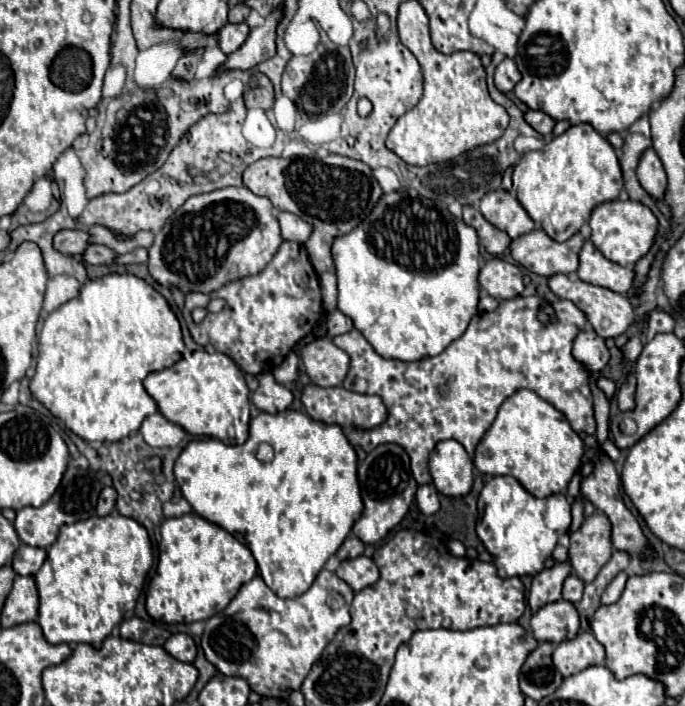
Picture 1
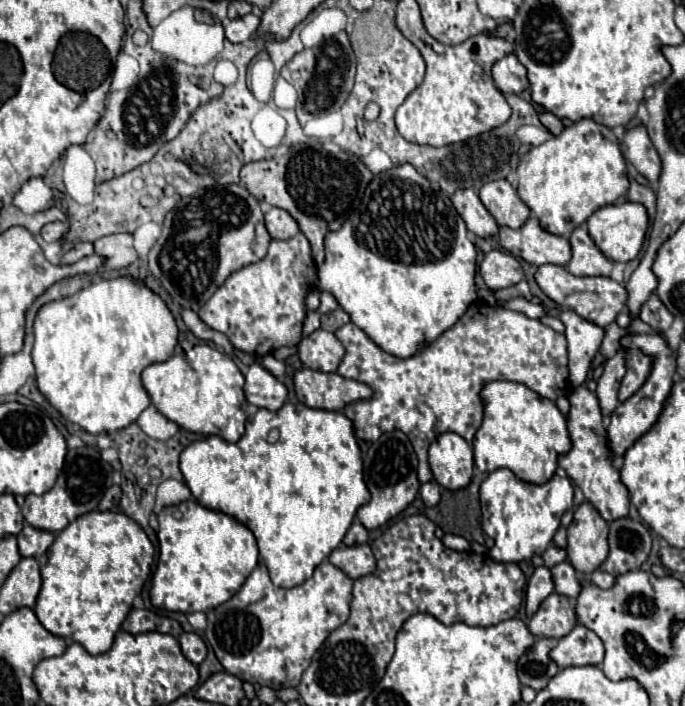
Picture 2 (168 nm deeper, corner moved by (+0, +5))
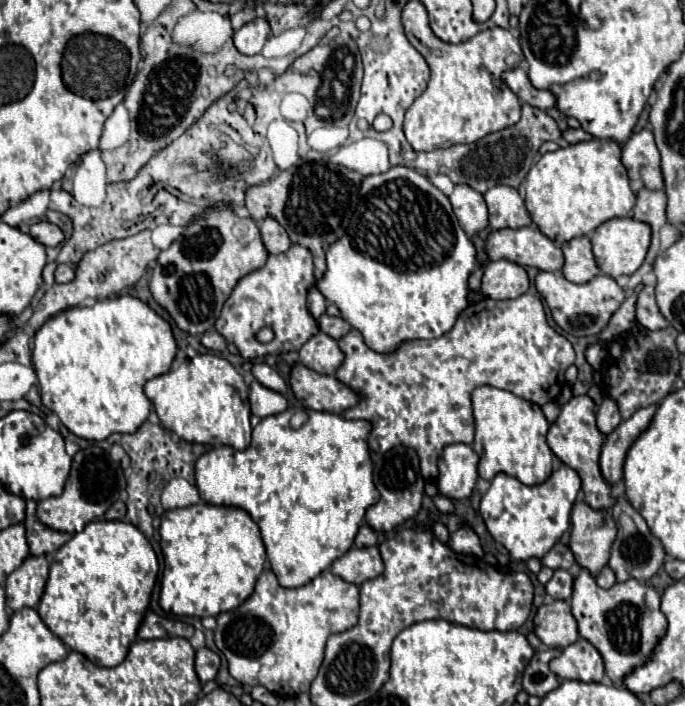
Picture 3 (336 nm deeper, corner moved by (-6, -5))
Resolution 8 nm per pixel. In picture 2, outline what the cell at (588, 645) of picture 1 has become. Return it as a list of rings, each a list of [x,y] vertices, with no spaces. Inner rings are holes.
[[[576,624],[570,634],[558,640],[556,648],[552,648],[550,652],[550,658],[560,668],[600,664],[604,658],[604,644],[592,630],[582,624]]]

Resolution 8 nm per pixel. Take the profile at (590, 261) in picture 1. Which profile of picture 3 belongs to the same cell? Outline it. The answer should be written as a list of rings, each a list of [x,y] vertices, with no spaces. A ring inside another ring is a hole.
[[[586,236],[574,238],[570,242],[562,242],[560,250],[564,254],[562,274],[566,280],[570,280],[574,284],[584,284],[600,272],[594,262],[590,240]]]

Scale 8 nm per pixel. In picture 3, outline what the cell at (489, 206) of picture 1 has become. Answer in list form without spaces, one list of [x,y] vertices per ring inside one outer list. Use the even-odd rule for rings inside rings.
[[[498,184],[484,194],[488,204],[488,224],[492,230],[500,228],[524,228],[532,224],[532,218],[524,206],[516,188]]]

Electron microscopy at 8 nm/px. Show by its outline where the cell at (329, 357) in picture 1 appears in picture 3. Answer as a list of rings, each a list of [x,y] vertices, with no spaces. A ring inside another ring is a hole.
[[[324,332],[312,336],[300,348],[300,362],[320,374],[334,374],[336,368],[342,364],[342,360],[344,354],[338,348],[338,342],[332,340],[330,336],[324,336]]]

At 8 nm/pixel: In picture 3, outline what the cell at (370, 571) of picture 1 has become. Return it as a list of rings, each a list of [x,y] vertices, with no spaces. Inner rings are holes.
[[[378,546],[350,548],[340,560],[332,564],[332,572],[356,586],[360,586],[370,578],[380,576],[384,572],[384,564],[382,564]]]

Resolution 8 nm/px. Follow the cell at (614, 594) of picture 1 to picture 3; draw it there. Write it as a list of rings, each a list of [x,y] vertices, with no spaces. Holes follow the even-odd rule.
[[[604,566],[604,568],[600,570],[600,574],[596,576],[596,582],[598,582],[598,586],[602,586],[602,588],[610,588],[610,586],[614,586],[616,576],[614,576],[614,572],[612,572],[608,566]]]

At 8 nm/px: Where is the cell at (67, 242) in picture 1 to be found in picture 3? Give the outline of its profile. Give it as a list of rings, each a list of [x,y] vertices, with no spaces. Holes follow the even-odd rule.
[[[36,222],[36,224],[32,224],[30,236],[34,240],[42,242],[48,248],[54,248],[54,246],[58,246],[64,240],[62,230],[56,224],[50,224],[50,222]]]

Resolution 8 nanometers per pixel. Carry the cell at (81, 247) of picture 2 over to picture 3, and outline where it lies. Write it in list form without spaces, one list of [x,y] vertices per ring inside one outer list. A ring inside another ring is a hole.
[[[58,264],[54,278],[56,278],[56,282],[70,282],[74,278],[74,268],[68,264]]]

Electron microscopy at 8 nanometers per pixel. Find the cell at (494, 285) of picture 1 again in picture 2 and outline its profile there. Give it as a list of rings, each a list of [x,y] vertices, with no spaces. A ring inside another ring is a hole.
[[[504,250],[488,252],[480,264],[480,274],[490,290],[510,288],[524,278],[520,262]]]

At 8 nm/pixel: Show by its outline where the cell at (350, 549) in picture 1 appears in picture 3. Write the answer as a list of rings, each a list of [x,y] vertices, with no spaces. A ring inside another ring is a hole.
[[[364,522],[358,530],[358,536],[354,540],[354,546],[356,548],[366,548],[366,546],[374,546],[376,544],[376,532]]]

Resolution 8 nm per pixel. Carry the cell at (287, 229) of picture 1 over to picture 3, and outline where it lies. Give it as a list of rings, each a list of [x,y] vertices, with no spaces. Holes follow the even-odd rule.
[[[266,218],[262,224],[260,224],[260,234],[262,234],[262,242],[264,242],[264,248],[270,252],[270,254],[284,254],[292,242],[286,234],[286,230],[272,218]]]

